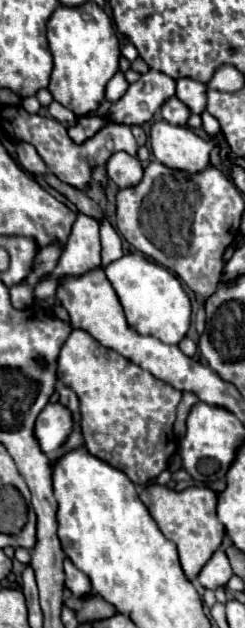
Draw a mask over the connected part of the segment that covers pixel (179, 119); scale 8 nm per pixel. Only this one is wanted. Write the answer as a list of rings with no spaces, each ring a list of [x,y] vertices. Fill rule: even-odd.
[[[171,97],[171,99],[167,99],[167,101],[163,103],[161,115],[163,115],[163,119],[169,121],[169,123],[173,123],[173,125],[183,125],[183,127],[185,127],[191,111],[189,111],[189,107],[187,107],[185,103],[181,103],[177,97]]]

